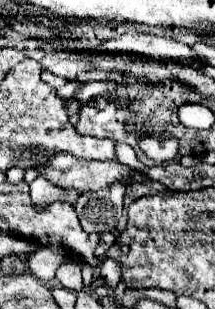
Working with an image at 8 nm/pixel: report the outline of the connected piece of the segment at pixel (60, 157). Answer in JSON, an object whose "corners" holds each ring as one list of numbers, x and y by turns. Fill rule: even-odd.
{"corners":[[58,153,44,165,36,167,40,177,62,189,76,189,80,193,106,187,116,181,128,181,132,169,118,161,86,161,72,153]]}

